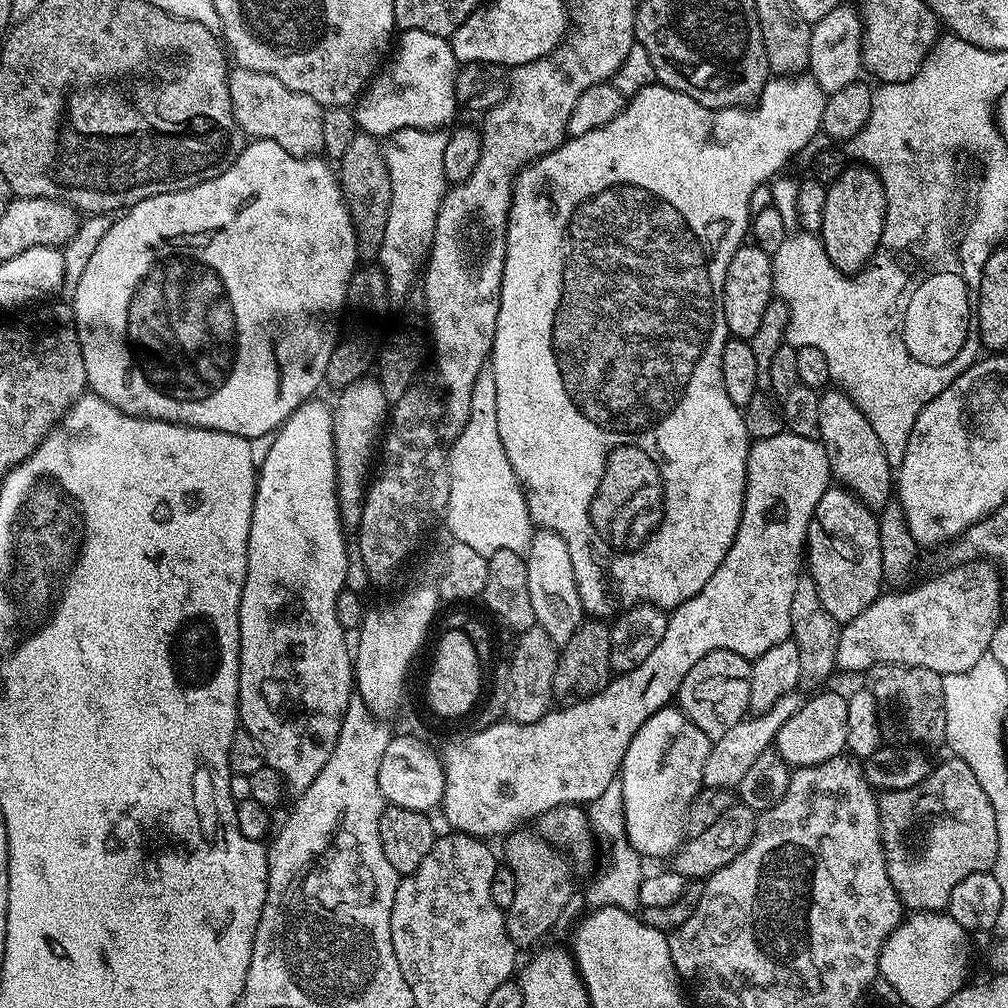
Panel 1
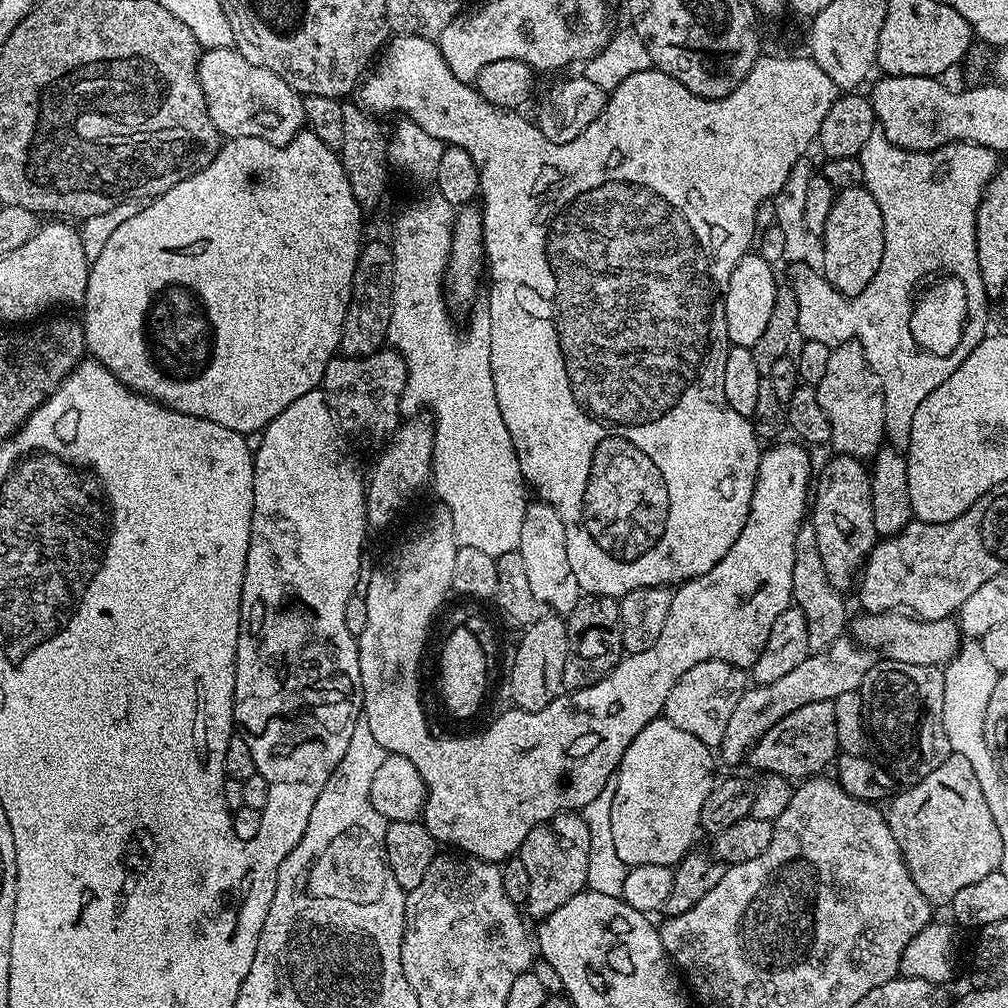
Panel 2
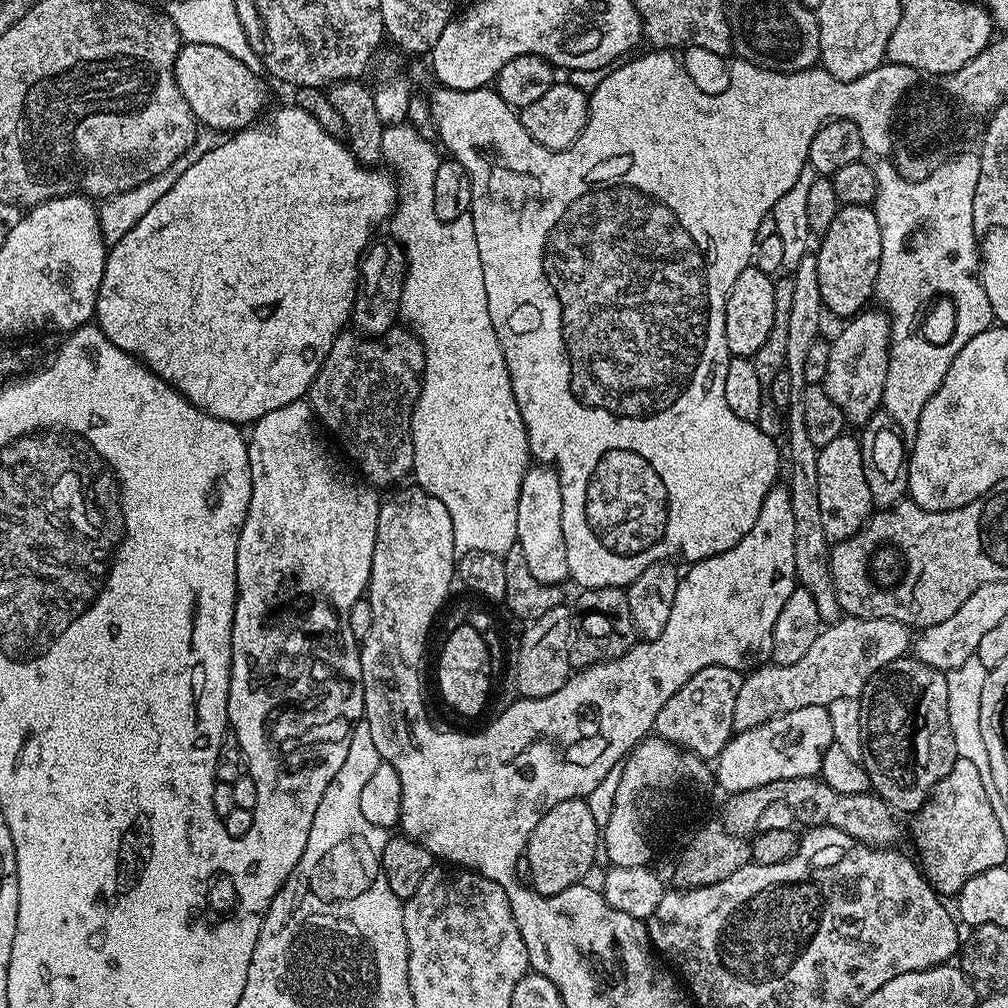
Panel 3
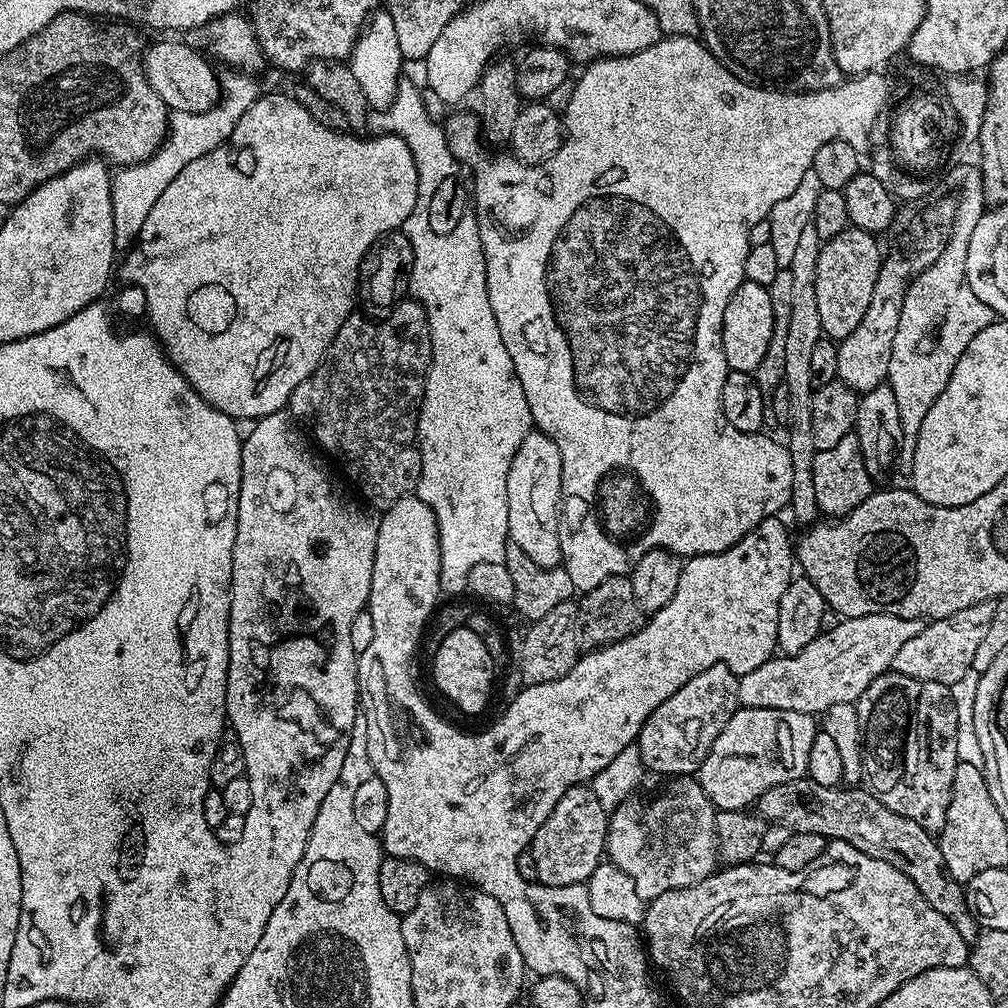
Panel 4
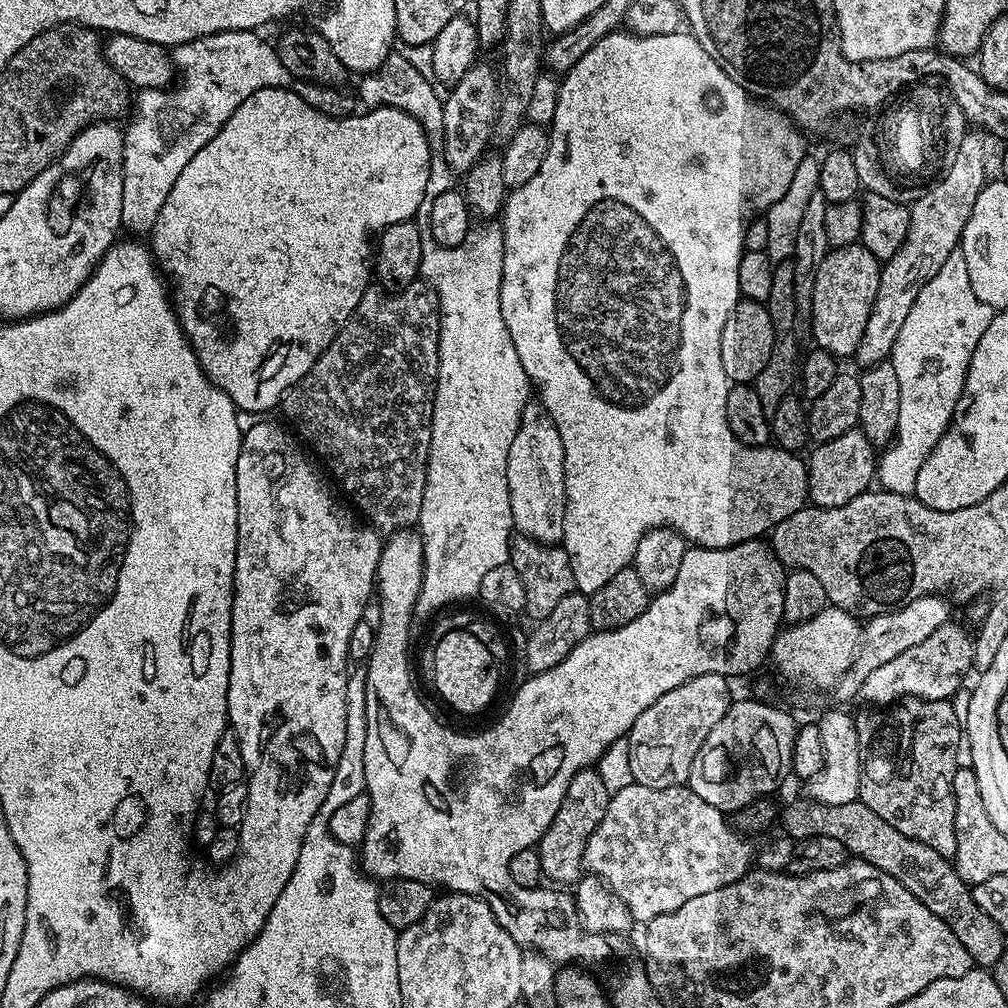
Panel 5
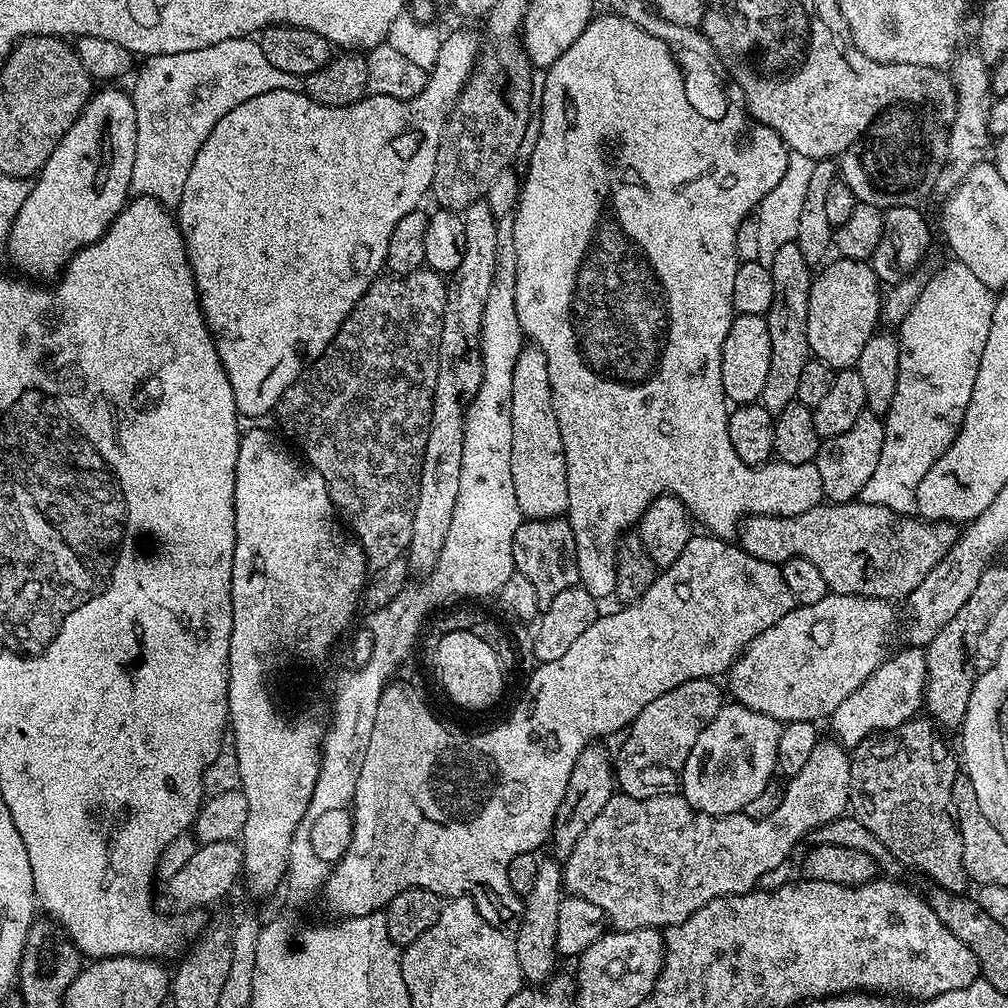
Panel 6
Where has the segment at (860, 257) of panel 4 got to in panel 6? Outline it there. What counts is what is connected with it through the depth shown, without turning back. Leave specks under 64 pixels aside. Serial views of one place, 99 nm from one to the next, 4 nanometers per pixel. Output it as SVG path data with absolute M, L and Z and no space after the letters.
M836 258L833 261L833 264L825 263L812 277L810 314L806 322L808 350L832 369L848 370L858 362L862 346L878 331L882 285L867 260Z

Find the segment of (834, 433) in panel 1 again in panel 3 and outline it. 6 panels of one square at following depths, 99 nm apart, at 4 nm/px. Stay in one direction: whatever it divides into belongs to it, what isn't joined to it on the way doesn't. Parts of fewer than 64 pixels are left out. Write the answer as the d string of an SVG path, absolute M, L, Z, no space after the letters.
M869 307L863 312L857 312L847 321L848 324L836 337L831 337L830 366L826 366L824 389L830 398L834 398L834 406L842 410L845 421L849 425L863 426L875 412L881 411L886 400L888 387L888 357L892 351L892 322L887 312L879 307Z

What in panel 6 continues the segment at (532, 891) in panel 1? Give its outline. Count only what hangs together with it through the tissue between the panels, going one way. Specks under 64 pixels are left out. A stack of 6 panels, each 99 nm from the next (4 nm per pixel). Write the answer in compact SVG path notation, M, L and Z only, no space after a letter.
M593 742L586 745L574 761L574 770L570 770L570 782L566 782L566 794L562 794L562 802L558 806L558 814L554 818L554 826L550 837L550 848L553 848L555 859L563 862L568 859L578 838L586 834L586 826L598 818L602 806L610 802L618 785L614 775L614 760L609 749L603 743Z

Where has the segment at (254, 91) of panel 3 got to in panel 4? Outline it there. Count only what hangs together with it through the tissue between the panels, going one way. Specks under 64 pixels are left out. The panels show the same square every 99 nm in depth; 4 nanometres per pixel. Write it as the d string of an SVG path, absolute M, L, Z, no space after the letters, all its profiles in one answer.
M160 40L143 49L142 63L146 78L172 112L205 112L220 99L220 76L208 65L209 57L201 52L195 52L190 45L179 44L176 40Z

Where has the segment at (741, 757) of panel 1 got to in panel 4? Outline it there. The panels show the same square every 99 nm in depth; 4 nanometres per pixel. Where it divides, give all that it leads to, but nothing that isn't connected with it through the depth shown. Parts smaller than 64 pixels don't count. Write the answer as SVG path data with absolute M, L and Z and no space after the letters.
M866 614L862 618L844 618L793 656L773 655L758 670L740 677L738 698L742 708L798 710L822 714L835 704L855 704L881 674L892 668L894 658L910 638L924 629L925 621L898 618L890 614Z

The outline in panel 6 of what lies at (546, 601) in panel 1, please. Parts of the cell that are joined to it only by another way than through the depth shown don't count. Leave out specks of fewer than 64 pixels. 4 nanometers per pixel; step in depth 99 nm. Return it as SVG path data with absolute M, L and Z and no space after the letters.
M525 346L518 354L518 362L514 362L514 390L510 414L510 475L514 478L514 494L518 497L521 517L530 520L554 520L563 517L568 511L566 454L562 446L562 430L558 430L558 414L554 414L546 354L542 354L540 348Z

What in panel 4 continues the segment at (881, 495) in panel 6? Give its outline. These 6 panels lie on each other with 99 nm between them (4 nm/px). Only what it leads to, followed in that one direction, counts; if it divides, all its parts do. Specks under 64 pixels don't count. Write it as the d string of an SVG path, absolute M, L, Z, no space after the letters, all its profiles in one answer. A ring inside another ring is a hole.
M968 166L962 172L960 196L955 197L956 213L946 246L936 261L912 281L902 306L902 318L898 321L898 334L894 334L894 350L886 382L894 390L898 402L898 432L901 432L898 456L904 462L911 461L922 420L930 406L934 406L939 392L946 390L945 383L950 382L950 374L954 374L954 366L958 358L962 358L964 336L960 336L960 332L968 332L968 337L974 338L974 334L994 320L990 306L978 302L967 291L966 250L970 246L970 234L974 234L974 226L978 226L978 218L982 218L986 205L979 167ZM936 344L940 344L940 348L936 348ZM944 344L952 344L952 348L944 348Z

